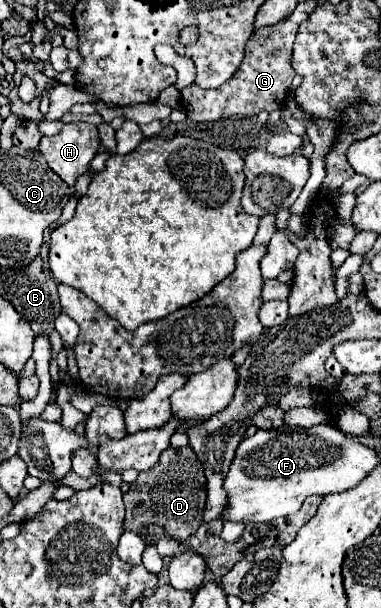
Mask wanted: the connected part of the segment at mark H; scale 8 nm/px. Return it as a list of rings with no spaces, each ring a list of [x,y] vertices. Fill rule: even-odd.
[[[70,122],[54,136],[40,140],[40,154],[46,164],[68,184],[74,186],[76,178],[88,170],[90,160],[100,146],[98,128],[88,122]]]

